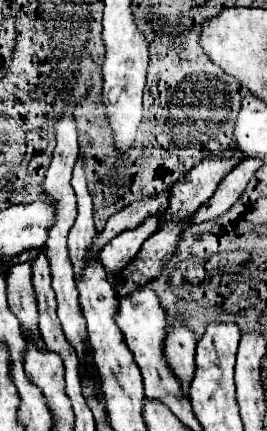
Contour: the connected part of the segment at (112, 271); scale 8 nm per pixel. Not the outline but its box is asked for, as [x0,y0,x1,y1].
[99,217,159,275]

